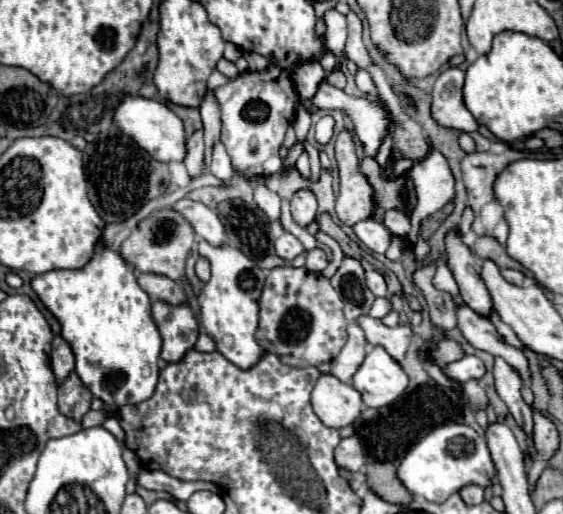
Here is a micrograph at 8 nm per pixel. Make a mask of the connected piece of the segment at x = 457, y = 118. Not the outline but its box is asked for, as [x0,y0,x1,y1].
[432,67,478,133]

